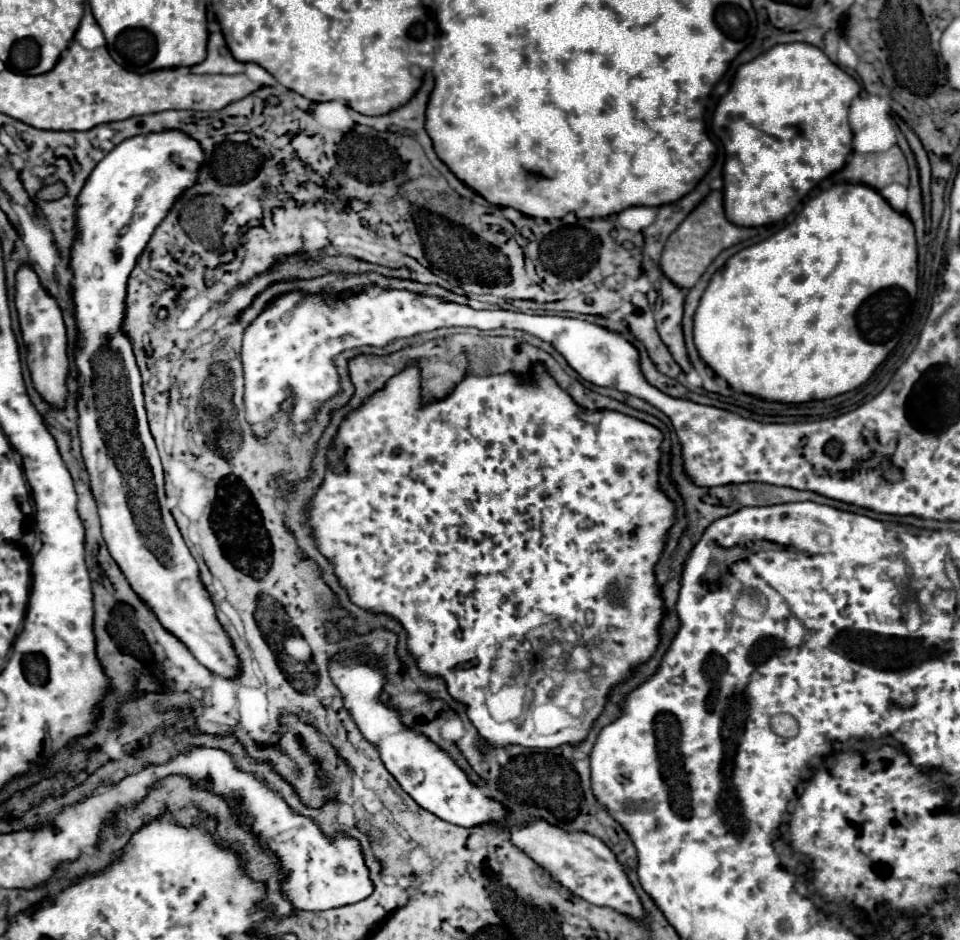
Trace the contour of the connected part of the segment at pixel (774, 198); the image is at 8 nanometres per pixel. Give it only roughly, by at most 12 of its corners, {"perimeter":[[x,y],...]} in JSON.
{"perimeter":[[809,43],[715,109],[727,219],[781,221],[851,153],[861,87]]}

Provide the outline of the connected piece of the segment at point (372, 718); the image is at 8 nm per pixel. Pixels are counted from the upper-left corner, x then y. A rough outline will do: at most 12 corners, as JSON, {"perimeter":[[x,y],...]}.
{"perimeter":[[331,661],[345,707],[423,809],[505,821],[445,751],[379,701],[385,677]]}

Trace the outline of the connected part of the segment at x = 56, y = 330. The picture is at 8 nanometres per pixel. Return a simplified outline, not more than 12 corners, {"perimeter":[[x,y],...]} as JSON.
{"perimeter":[[19,269],[15,307],[31,381],[65,409],[69,357],[57,301]]}

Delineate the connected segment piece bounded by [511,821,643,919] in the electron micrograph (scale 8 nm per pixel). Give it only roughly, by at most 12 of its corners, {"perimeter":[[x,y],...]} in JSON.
{"perimeter":[[543,821],[511,841],[593,905],[643,917],[601,839]]}

